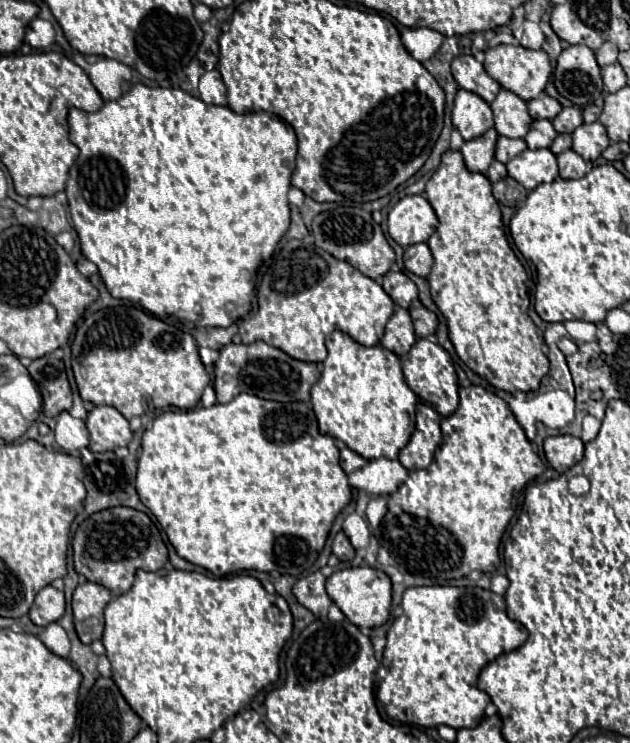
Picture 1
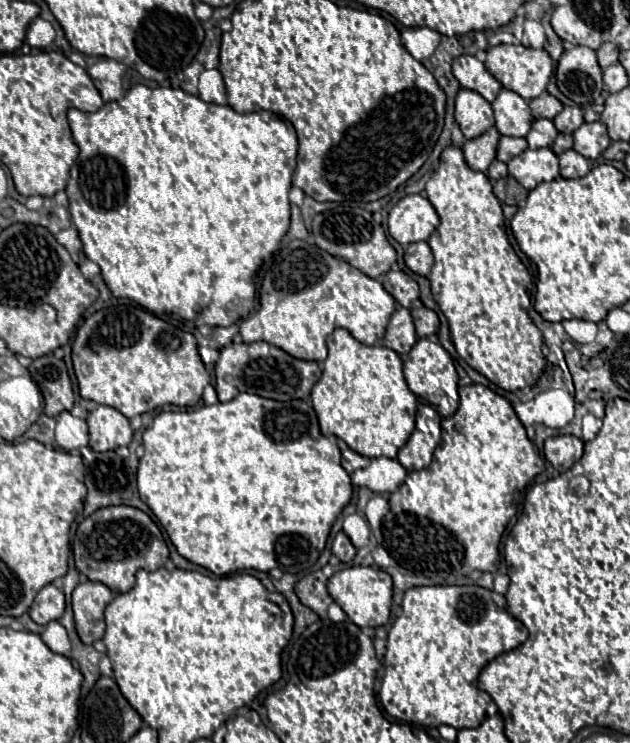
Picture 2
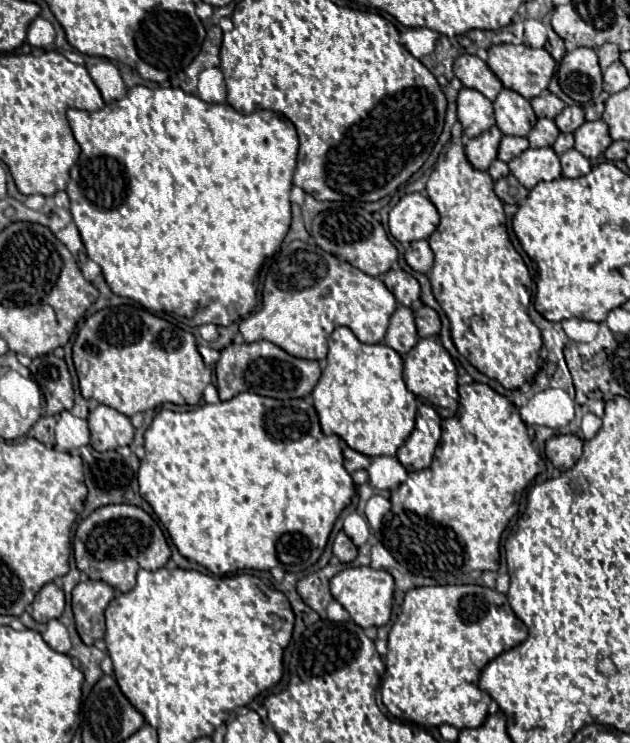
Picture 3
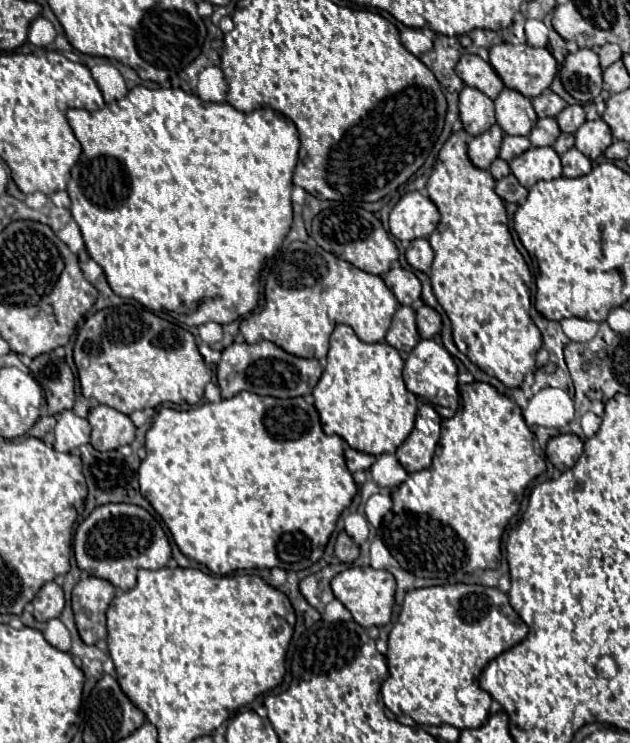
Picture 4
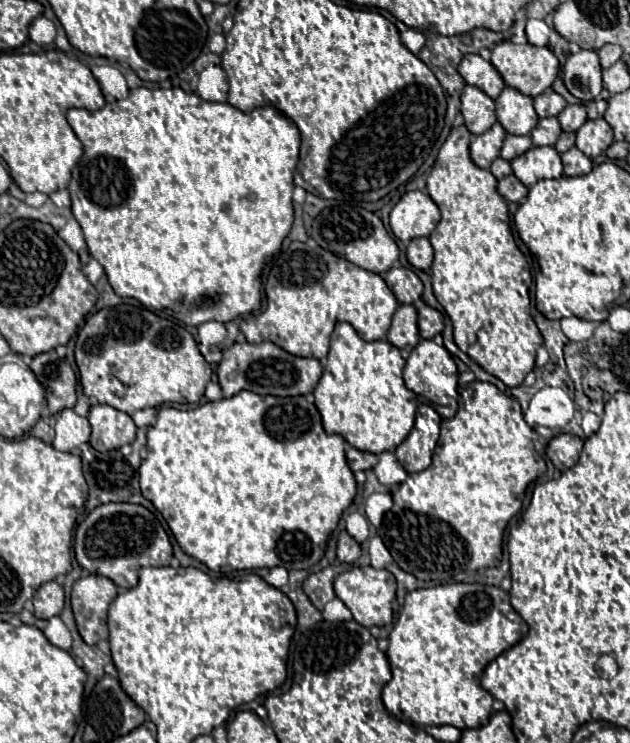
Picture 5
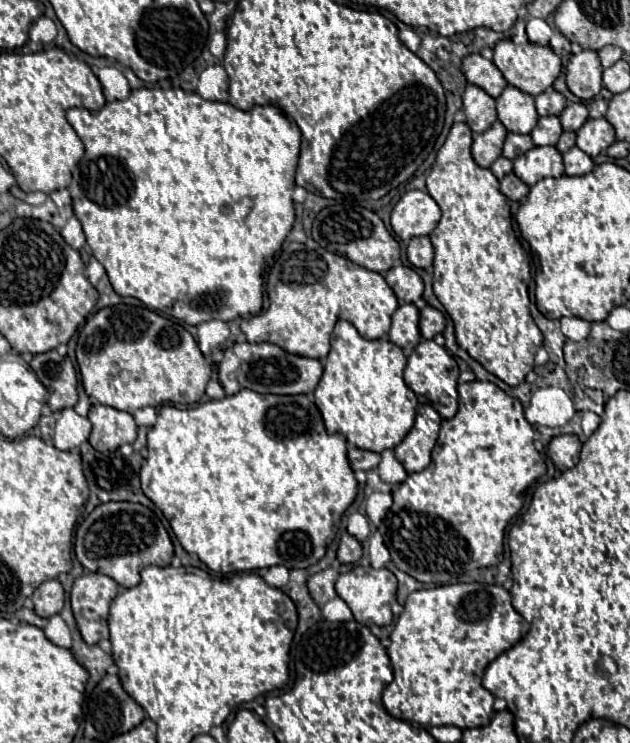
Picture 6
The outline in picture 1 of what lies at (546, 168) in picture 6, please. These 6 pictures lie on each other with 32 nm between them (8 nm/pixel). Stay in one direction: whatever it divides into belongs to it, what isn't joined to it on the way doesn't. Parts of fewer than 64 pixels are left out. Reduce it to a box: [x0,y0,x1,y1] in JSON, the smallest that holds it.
[506,148,558,192]

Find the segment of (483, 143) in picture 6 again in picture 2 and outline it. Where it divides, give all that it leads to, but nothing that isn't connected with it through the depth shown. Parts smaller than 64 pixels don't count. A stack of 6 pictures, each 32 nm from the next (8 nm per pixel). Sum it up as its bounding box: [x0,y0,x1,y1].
[462,128,500,172]

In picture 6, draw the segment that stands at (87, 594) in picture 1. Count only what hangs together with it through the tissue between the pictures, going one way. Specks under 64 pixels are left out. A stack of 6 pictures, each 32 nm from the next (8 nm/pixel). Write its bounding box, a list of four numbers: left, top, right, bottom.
[70,574,118,644]

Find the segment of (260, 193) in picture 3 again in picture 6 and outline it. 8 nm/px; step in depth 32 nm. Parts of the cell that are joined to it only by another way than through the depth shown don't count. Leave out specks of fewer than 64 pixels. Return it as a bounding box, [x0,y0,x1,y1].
[66,88,300,324]

